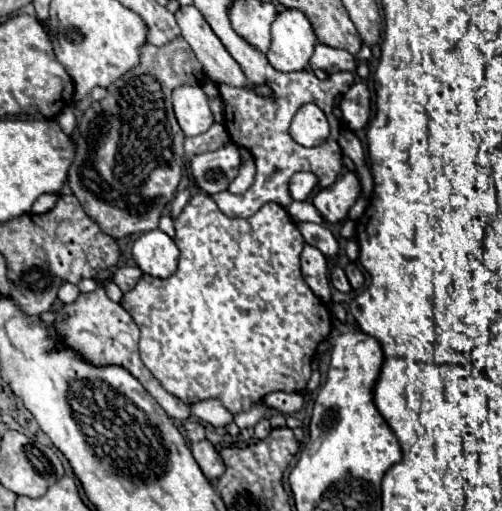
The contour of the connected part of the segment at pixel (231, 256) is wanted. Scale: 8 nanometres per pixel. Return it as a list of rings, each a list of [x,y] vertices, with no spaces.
[[[198,192],[194,194],[188,204],[182,208],[182,212],[176,218],[176,236],[174,242],[180,248],[180,260],[178,260],[178,268],[172,276],[168,278],[154,278],[148,274],[142,274],[142,278],[136,282],[136,286],[126,292],[120,300],[122,308],[132,316],[132,320],[138,324],[140,328],[140,356],[144,366],[154,374],[154,378],[176,398],[180,398],[186,404],[194,404],[200,400],[220,400],[222,406],[226,406],[226,410],[230,410],[230,414],[238,414],[238,412],[246,412],[250,410],[252,404],[258,404],[266,394],[282,390],[282,392],[302,392],[306,388],[306,382],[310,380],[312,374],[312,360],[316,354],[316,348],[320,342],[324,342],[330,336],[332,330],[332,314],[328,310],[328,304],[322,302],[318,296],[314,296],[314,292],[308,288],[308,284],[302,278],[300,272],[300,252],[304,246],[304,238],[298,230],[298,226],[294,224],[294,220],[288,216],[288,212],[276,204],[276,202],[268,202],[264,204],[254,216],[246,218],[246,220],[232,220],[228,216],[224,216],[216,202],[212,200],[210,194]]]

